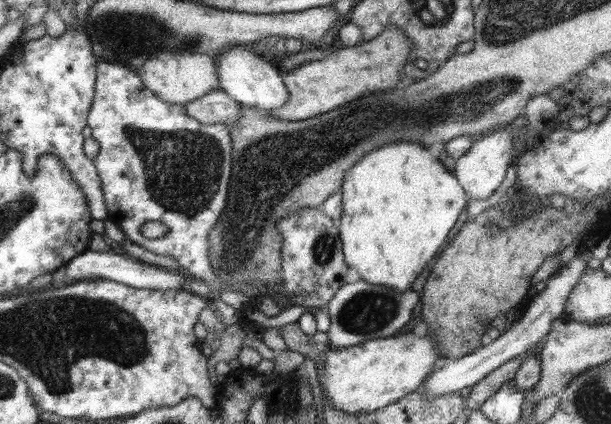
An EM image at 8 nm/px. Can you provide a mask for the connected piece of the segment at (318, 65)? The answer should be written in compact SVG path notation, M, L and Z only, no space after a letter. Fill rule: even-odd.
M387 25L384 32L367 43L336 49L319 61L301 63L297 68L282 72L285 89L290 96L283 106L267 113L280 121L304 121L348 104L365 93L398 88L399 75L404 71L409 50L409 39L403 37L397 27Z

